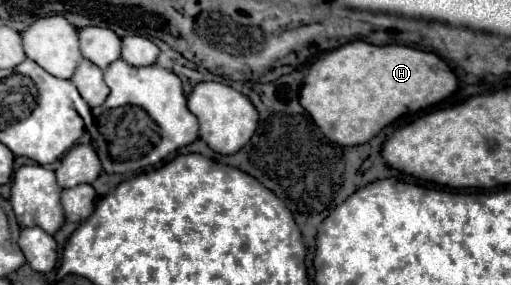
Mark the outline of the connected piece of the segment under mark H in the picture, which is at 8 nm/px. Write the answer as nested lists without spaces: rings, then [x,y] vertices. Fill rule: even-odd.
[[[364,41],[346,43],[320,57],[308,71],[300,91],[300,105],[312,115],[320,131],[334,143],[358,145],[372,139],[380,129],[396,121],[410,109],[428,109],[458,89],[454,71],[434,53],[424,53],[404,45],[370,45]]]

